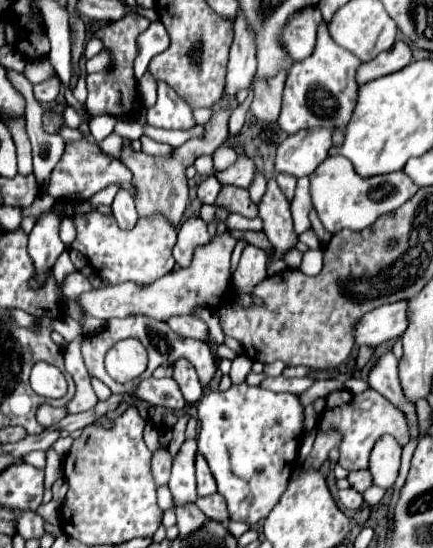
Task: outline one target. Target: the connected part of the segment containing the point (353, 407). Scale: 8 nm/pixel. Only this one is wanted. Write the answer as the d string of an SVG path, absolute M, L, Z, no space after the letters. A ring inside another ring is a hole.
M372 388L364 390L362 394L352 394L348 390L330 392L326 396L326 408L318 416L318 422L316 422L316 434L322 434L322 432L338 432L342 436L342 440L338 444L340 466L344 466L348 472L368 468L370 450L380 436L390 434L402 446L408 444L408 440L410 440L406 414L398 406L392 406L392 402L388 402L380 392L376 392Z

